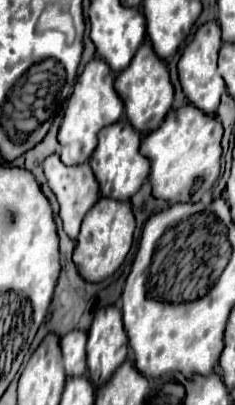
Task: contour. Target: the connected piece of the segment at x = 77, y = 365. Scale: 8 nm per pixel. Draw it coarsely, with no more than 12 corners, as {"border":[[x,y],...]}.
{"border":[[86,333],[60,339],[66,375],[86,373]]}

